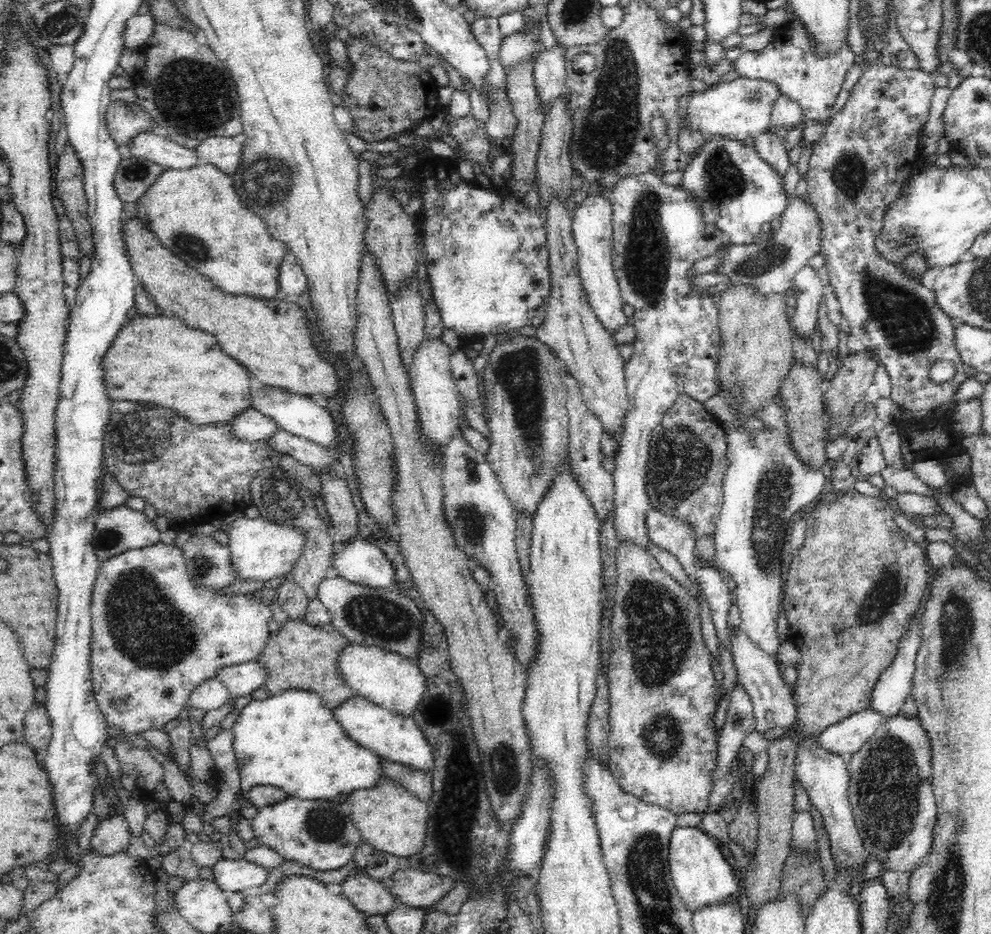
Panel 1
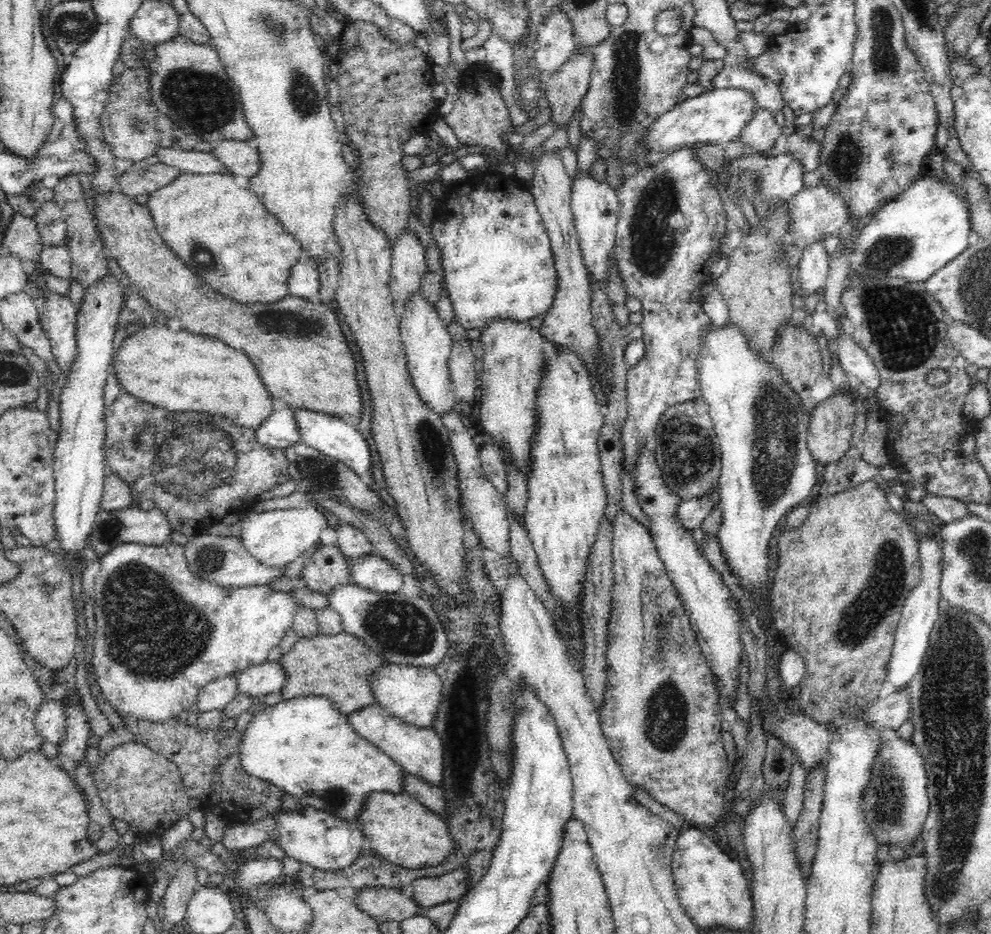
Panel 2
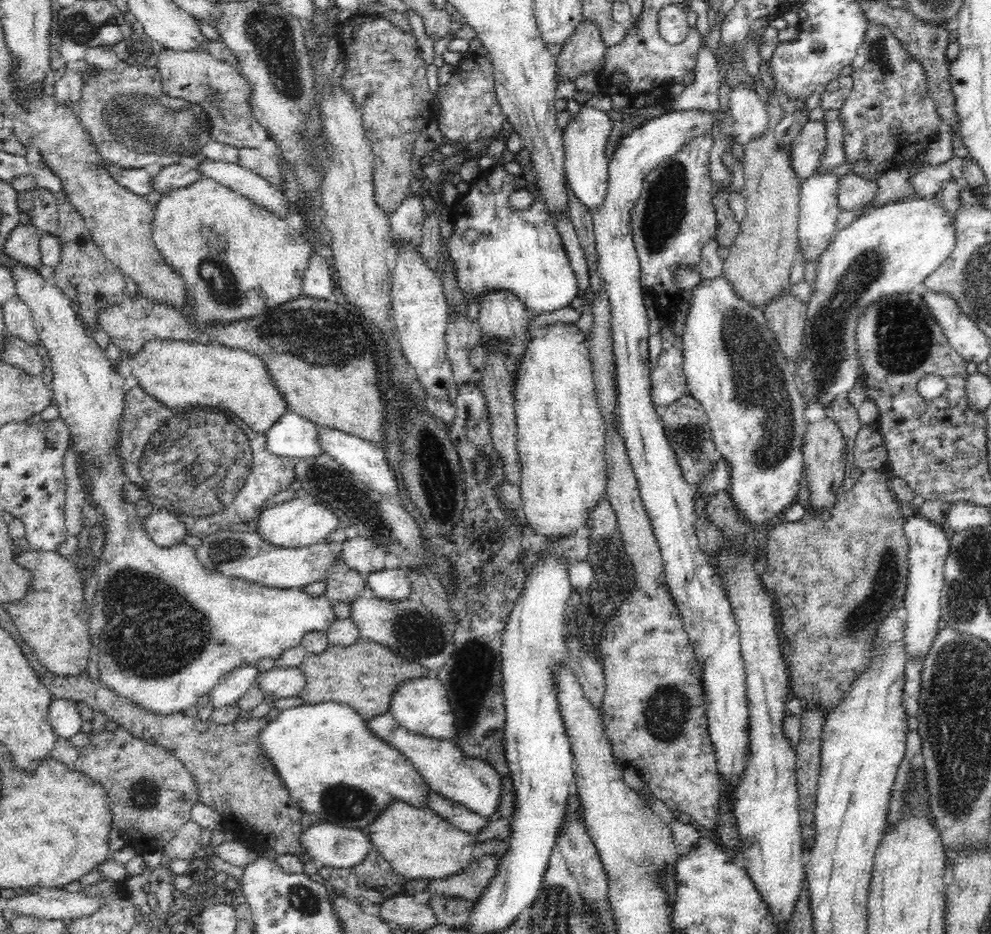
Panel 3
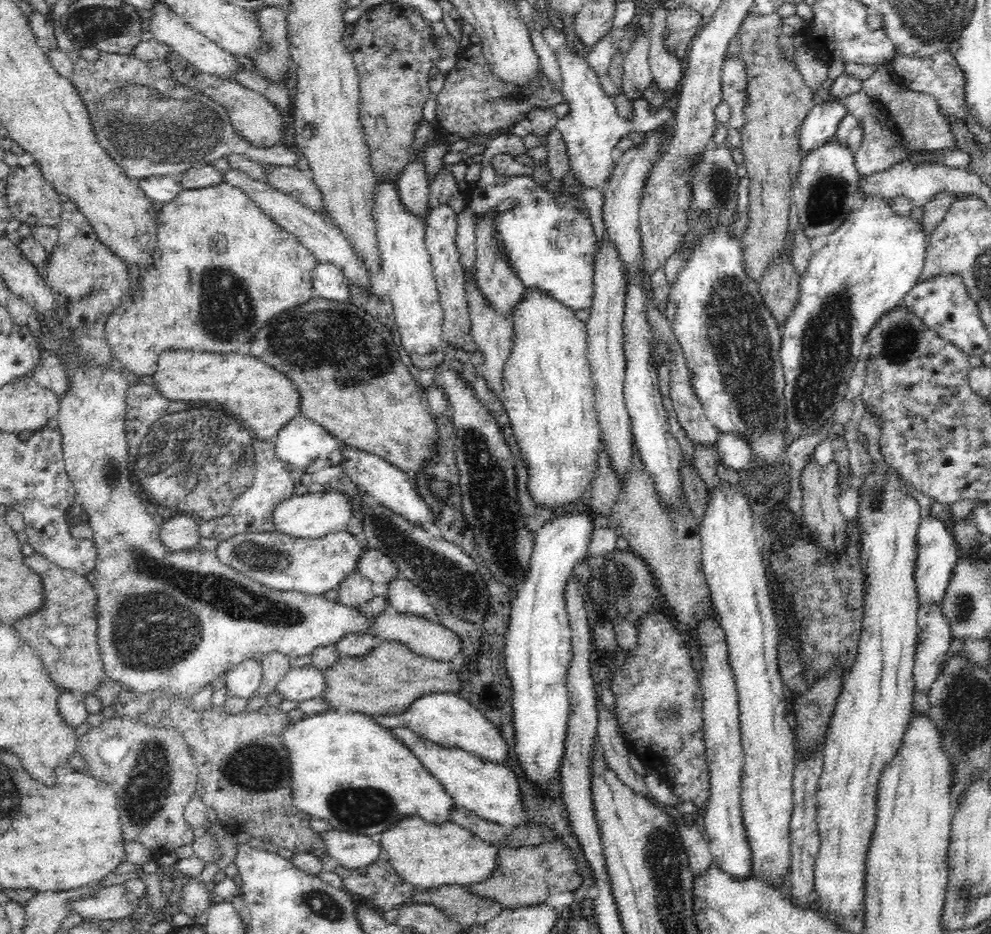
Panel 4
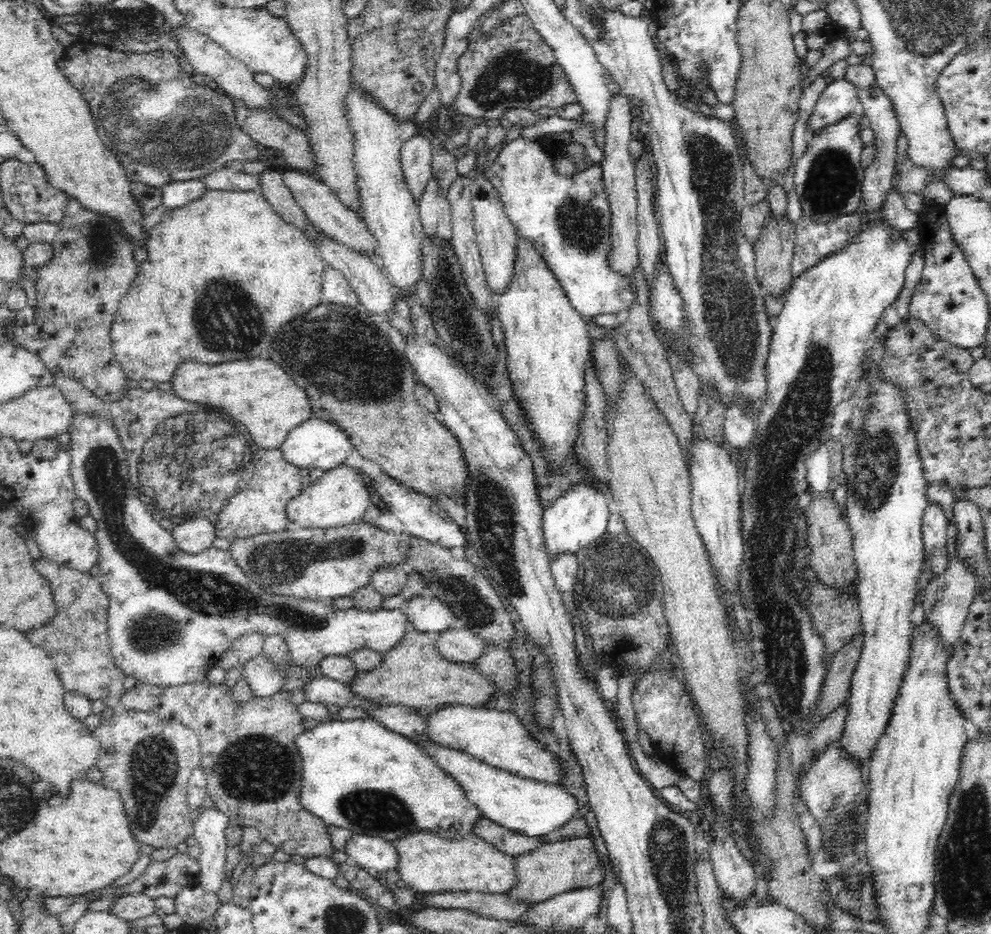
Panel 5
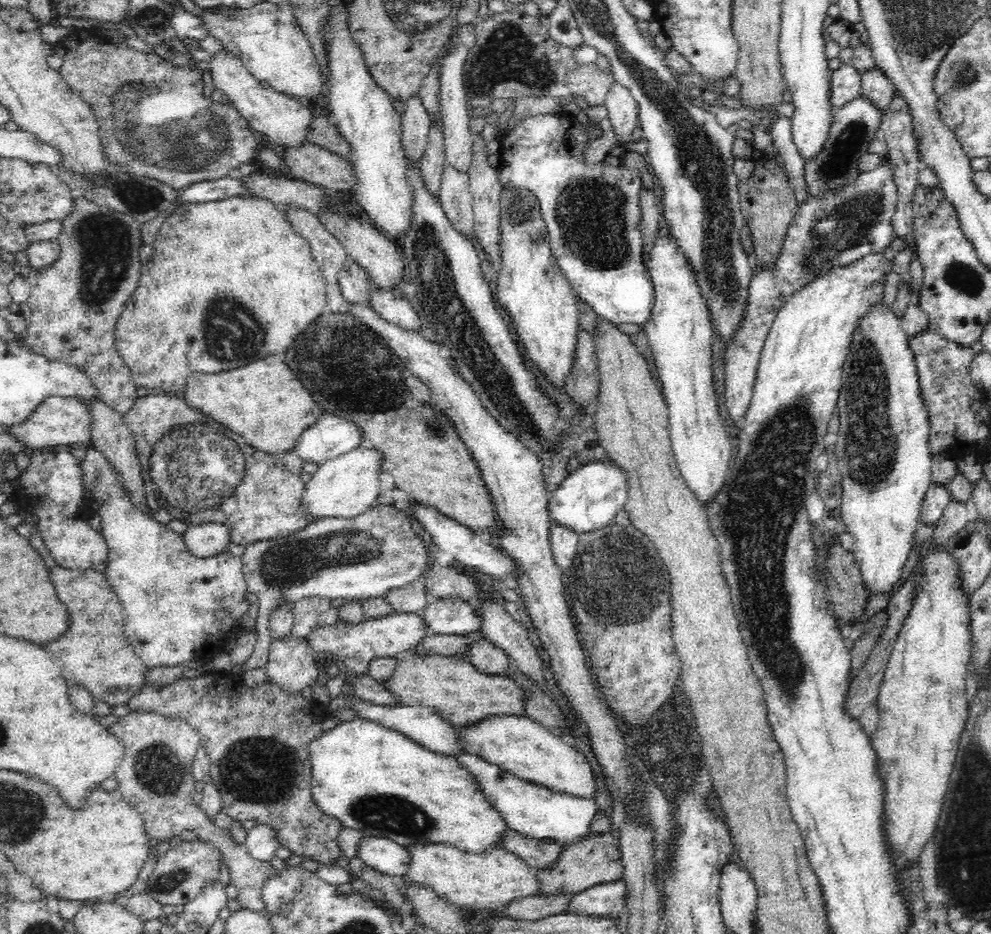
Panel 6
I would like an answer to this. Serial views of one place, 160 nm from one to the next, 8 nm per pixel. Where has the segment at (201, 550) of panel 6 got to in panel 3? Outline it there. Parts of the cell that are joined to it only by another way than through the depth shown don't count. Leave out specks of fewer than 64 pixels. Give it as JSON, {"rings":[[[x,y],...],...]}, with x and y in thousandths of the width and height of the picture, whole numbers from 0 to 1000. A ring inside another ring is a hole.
{"rings":[[[163,543],[157,548],[145,549],[146,569],[150,571],[151,577],[161,586],[179,588],[186,581],[189,572],[188,562],[182,559],[177,547]]]}

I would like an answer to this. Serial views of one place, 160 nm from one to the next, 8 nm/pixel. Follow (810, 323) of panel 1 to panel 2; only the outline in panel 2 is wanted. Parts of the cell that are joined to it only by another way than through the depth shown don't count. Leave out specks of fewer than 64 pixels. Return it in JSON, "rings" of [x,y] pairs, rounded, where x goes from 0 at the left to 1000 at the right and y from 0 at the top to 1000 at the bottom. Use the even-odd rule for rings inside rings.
{"rings":[[[830,257],[813,263],[809,271],[806,286],[807,317],[809,320],[818,315],[825,316],[825,312],[834,305],[837,292],[836,271],[831,267]]]}

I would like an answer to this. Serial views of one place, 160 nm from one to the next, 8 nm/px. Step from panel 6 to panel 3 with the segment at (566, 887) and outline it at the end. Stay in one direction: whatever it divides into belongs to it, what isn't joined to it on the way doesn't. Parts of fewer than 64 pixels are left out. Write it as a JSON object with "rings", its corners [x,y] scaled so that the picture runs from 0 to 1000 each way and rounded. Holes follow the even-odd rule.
{"rings":[[[485,915],[477,927],[470,928],[470,934],[450,942],[437,942],[433,944],[429,959],[460,959],[473,965],[479,965],[494,949],[494,944],[503,936],[506,918]]]}

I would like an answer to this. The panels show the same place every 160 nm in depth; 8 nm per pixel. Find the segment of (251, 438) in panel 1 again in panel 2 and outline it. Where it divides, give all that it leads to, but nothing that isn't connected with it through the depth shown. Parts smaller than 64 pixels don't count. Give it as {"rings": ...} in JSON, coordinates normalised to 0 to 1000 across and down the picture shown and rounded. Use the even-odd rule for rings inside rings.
{"rings":[[[274,426],[274,443],[256,459],[256,471],[268,480],[285,481],[305,472],[297,442],[283,426]]]}

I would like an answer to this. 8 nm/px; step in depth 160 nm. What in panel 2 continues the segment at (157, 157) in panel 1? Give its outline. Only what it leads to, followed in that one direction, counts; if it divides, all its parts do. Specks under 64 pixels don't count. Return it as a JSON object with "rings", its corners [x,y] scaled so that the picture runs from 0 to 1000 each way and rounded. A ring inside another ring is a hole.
{"rings":[[[180,157],[158,158],[156,166],[161,175],[170,176],[183,182],[184,185],[228,185],[235,187],[221,171],[212,164],[203,164],[194,161],[186,161]]]}

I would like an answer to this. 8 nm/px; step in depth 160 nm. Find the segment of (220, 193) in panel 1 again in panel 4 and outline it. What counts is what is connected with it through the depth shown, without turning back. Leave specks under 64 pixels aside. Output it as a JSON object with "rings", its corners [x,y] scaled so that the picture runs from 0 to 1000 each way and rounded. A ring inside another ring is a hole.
{"rings":[[[222,196],[218,199],[203,201],[202,203],[186,203],[180,207],[178,212],[169,216],[158,227],[158,260],[156,261],[152,285],[141,291],[141,302],[131,309],[130,316],[124,321],[122,328],[115,331],[107,345],[106,358],[112,373],[112,379],[117,382],[124,393],[136,401],[153,403],[158,397],[158,385],[165,377],[186,374],[196,377],[240,377],[240,379],[252,379],[250,366],[254,364],[256,355],[264,351],[272,340],[281,338],[293,331],[309,325],[316,320],[315,304],[317,287],[322,279],[309,266],[304,257],[287,246],[279,237],[268,231],[263,223],[242,201],[232,199],[230,196]],[[206,285],[210,287],[226,287],[226,293],[204,293]]]}

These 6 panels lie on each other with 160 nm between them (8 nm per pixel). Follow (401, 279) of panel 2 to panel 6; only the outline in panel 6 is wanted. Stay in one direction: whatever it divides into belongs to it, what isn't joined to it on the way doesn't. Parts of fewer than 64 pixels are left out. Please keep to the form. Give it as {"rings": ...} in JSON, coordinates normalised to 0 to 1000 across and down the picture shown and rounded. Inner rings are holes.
{"rings":[[[422,99],[416,101],[409,109],[410,117],[405,122],[405,155],[409,161],[409,167],[417,172],[421,181],[424,182],[426,167],[432,154],[432,139],[434,139],[435,125],[426,113],[426,108]]]}

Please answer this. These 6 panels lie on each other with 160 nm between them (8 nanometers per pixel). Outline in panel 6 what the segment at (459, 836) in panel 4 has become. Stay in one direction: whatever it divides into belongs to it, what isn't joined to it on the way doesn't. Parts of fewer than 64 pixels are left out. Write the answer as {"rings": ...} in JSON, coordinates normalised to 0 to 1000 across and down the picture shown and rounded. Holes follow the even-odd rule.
{"rings":[[[430,903],[414,906],[412,911],[415,924],[408,940],[438,952],[442,959],[464,971],[472,970],[472,973],[501,979],[498,974],[543,958],[542,955],[546,954],[547,946],[541,940],[539,931],[519,913],[505,907],[494,907],[479,915],[450,903]]]}

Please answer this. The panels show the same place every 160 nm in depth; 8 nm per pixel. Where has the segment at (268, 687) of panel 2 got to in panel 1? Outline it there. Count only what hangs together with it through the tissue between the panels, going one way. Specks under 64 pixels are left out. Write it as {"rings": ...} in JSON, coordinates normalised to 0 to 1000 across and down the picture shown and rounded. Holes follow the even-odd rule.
{"rings":[[[259,708],[226,714],[220,717],[218,726],[230,738],[233,747],[250,745],[265,734],[269,727],[269,715]]]}

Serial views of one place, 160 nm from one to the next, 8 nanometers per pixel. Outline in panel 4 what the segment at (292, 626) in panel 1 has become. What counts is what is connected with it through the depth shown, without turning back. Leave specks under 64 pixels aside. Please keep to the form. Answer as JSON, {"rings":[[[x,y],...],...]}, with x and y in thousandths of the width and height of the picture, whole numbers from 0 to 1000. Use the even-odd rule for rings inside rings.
{"rings":[[[401,685],[385,686],[365,704],[343,700],[338,712],[324,718],[329,731],[324,747],[333,759],[364,762],[374,768],[406,764],[425,745],[437,741],[462,743],[465,739],[465,723],[459,708],[450,710],[424,702]]]}

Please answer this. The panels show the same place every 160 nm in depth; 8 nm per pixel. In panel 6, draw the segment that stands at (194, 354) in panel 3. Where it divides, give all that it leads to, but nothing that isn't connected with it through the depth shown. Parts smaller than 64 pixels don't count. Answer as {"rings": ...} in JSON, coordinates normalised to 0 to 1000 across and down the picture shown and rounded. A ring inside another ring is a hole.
{"rings":[[[270,381],[248,394],[208,403],[191,400],[185,428],[216,448],[238,466],[243,465],[258,482],[281,488],[296,482],[305,463],[327,443],[295,396],[279,381]]]}

